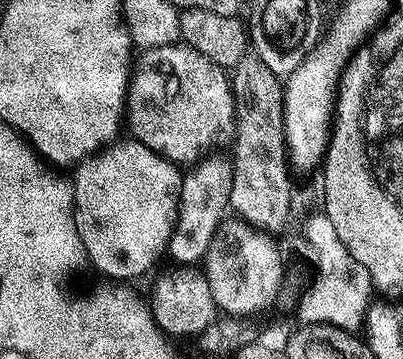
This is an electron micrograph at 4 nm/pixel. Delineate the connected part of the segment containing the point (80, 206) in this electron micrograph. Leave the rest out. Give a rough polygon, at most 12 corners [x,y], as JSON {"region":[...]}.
{"region":[[124,139],[72,180],[85,260],[118,283],[167,252],[179,166]]}

